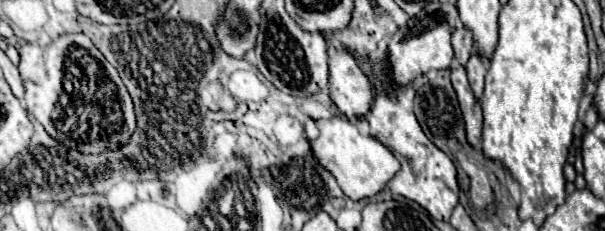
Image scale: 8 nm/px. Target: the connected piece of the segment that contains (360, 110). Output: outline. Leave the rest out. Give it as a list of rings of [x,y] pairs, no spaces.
[[[328,47],[330,55],[330,97],[348,119],[360,119],[372,109],[374,85],[362,73],[356,59],[348,51],[336,51]]]

